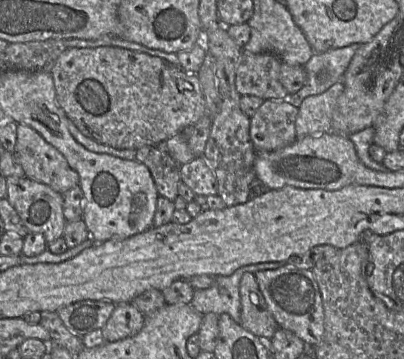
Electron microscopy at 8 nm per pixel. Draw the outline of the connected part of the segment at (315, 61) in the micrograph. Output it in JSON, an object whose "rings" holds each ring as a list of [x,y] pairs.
{"rings":[[[354,43],[324,53],[314,53],[304,65],[307,72],[306,84],[296,93],[288,94],[284,100],[299,107],[309,96],[325,92],[335,83],[342,81],[345,71],[361,44]]]}

